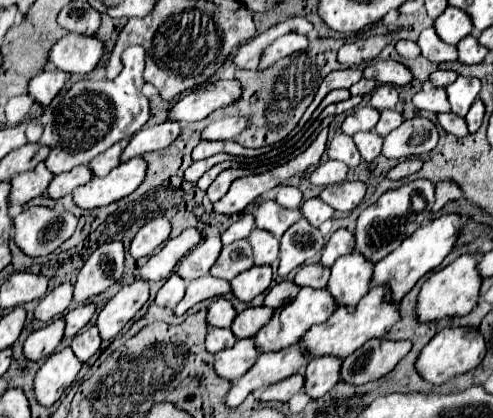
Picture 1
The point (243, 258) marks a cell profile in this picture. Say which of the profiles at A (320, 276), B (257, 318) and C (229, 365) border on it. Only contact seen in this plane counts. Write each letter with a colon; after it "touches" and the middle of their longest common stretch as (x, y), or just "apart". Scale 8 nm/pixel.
A: apart
B: apart
C: apart

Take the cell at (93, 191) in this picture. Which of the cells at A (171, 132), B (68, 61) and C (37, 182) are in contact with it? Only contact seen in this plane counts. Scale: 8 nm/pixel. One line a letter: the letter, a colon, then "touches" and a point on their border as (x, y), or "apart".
A: touches (132, 158)
B: apart
C: apart

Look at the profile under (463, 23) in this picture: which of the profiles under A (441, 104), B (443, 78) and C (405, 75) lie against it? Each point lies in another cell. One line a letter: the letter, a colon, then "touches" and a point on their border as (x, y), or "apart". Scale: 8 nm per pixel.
A: apart
B: apart
C: apart

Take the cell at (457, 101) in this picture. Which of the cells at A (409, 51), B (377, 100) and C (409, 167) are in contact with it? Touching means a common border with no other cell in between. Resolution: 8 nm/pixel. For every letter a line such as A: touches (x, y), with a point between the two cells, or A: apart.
A: apart
B: apart
C: apart

